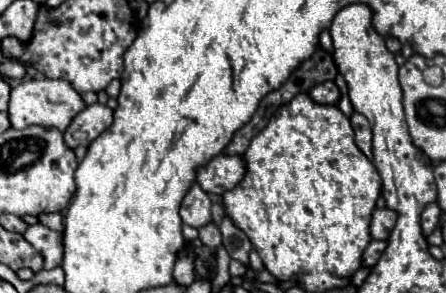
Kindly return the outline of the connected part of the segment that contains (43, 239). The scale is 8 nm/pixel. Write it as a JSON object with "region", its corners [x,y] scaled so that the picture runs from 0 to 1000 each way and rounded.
{"region":[[[92,761],[65,768],[52,809],[87,857],[101,891],[101,918],[119,918],[141,891],[141,795],[119,788]]]}

